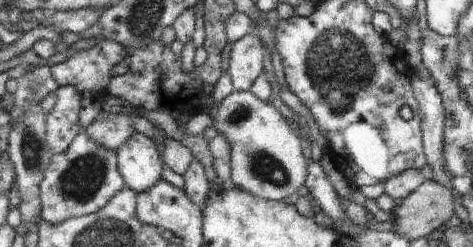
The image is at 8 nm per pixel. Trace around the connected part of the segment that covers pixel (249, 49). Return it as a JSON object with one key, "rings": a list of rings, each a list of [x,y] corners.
{"rings":[[[247,34],[235,41],[229,54],[228,74],[233,90],[245,92],[251,90],[255,80],[263,70],[264,43],[254,34]]]}

